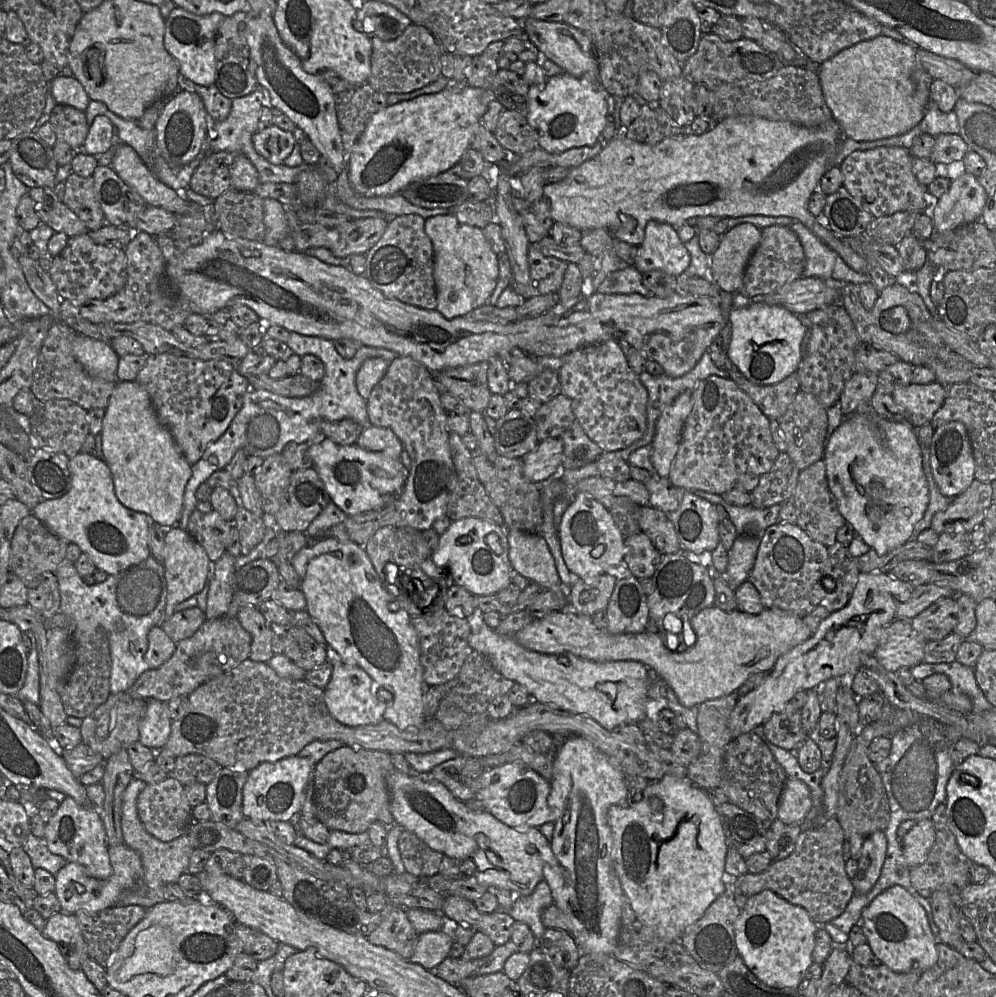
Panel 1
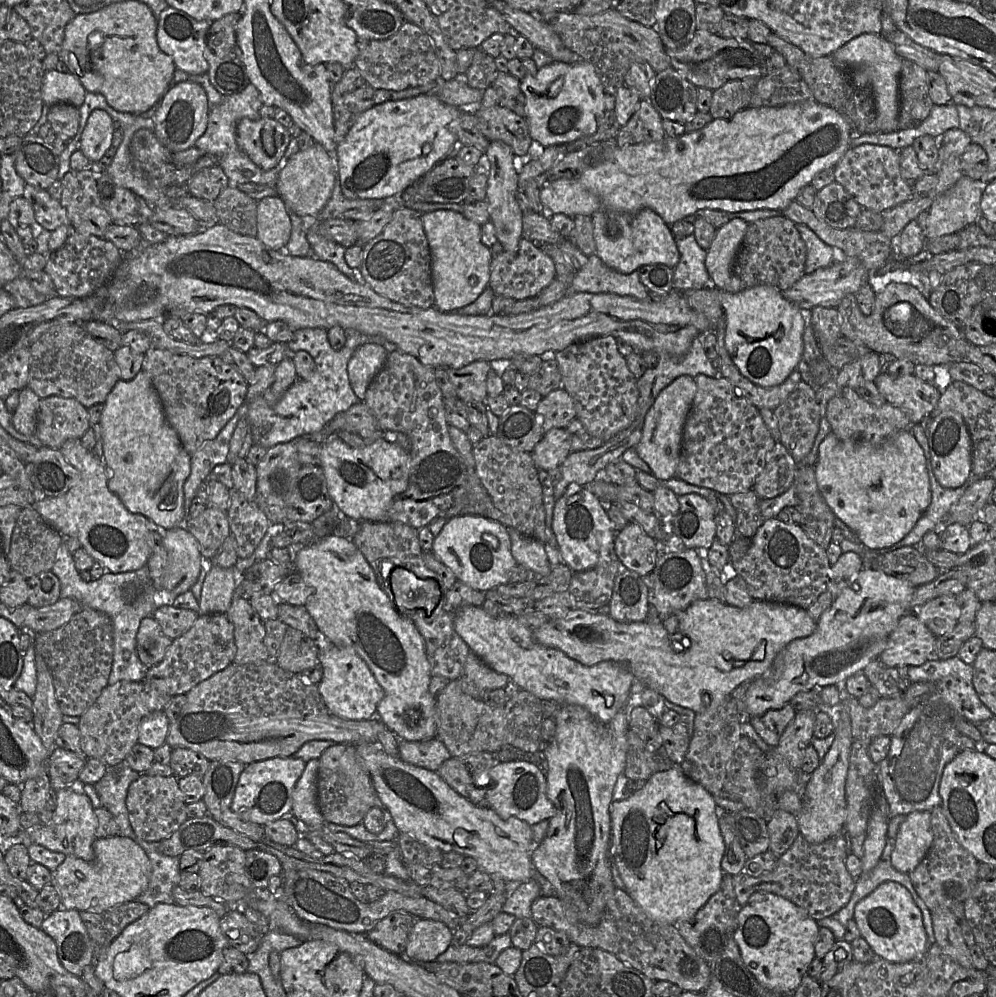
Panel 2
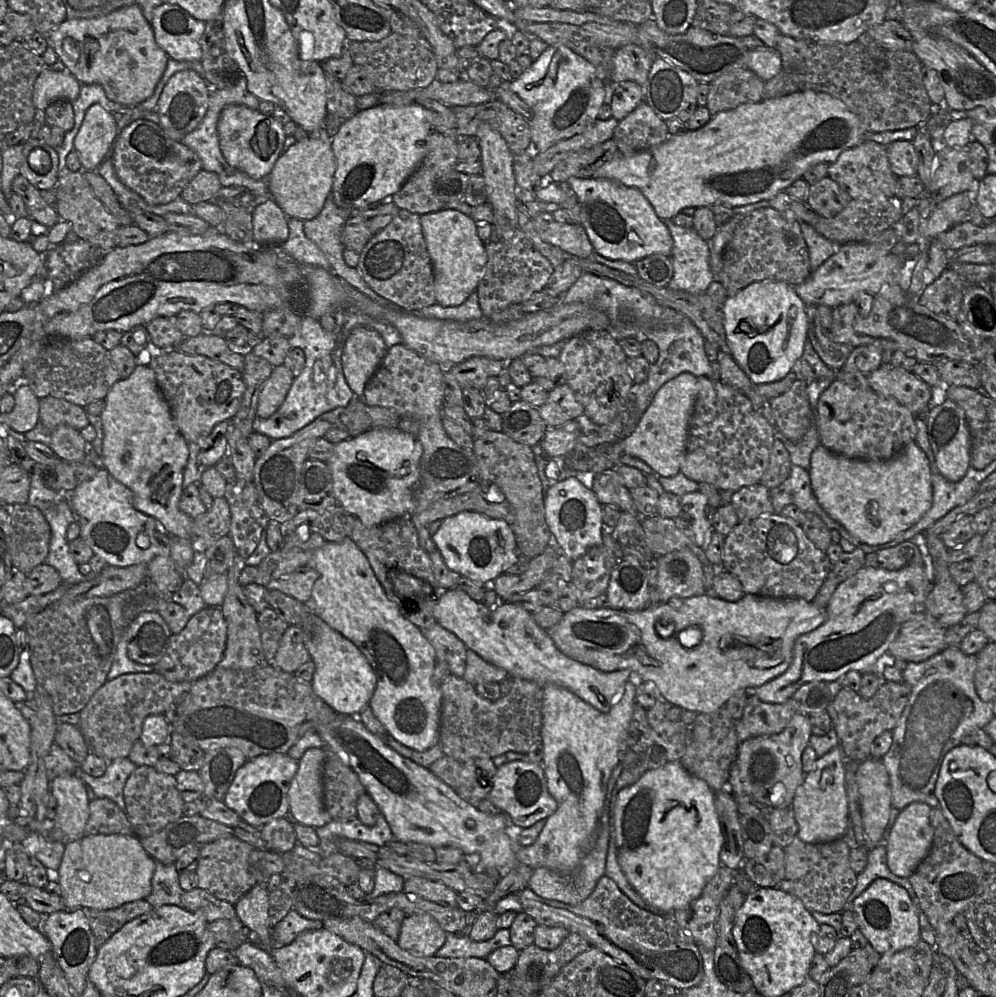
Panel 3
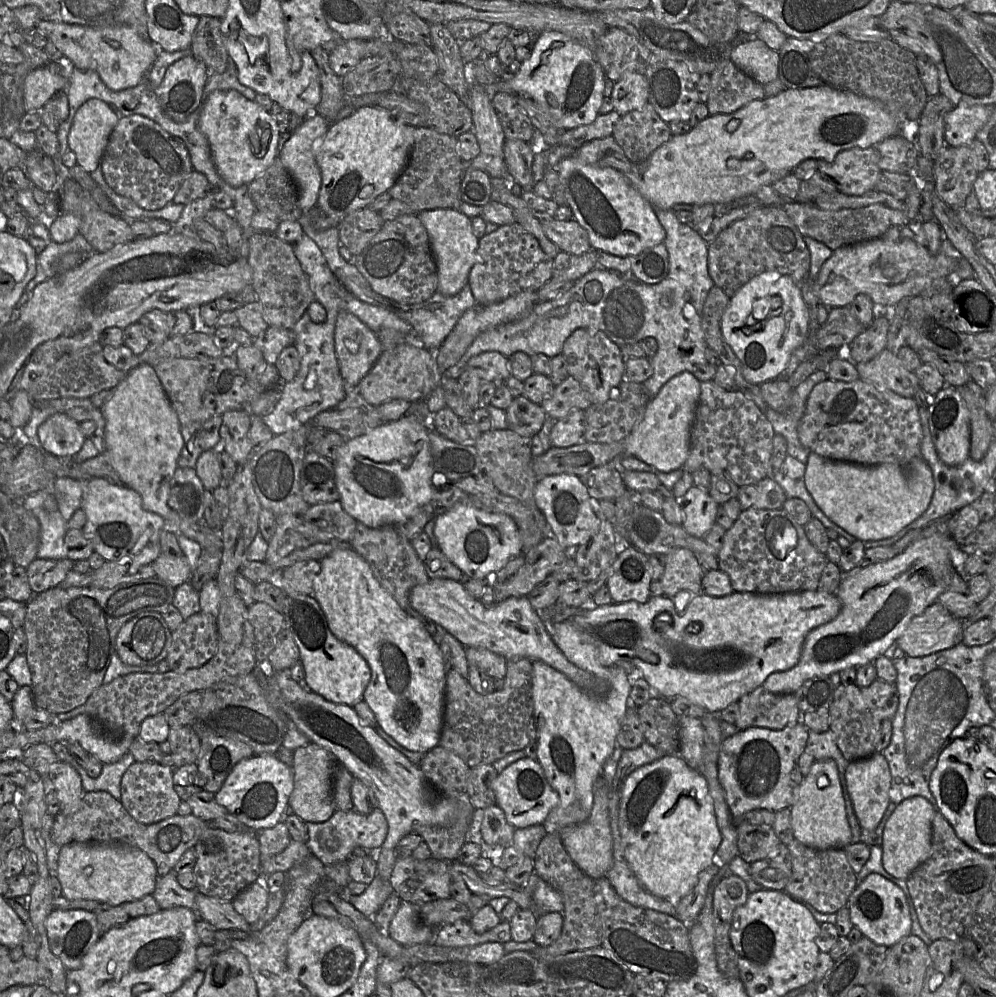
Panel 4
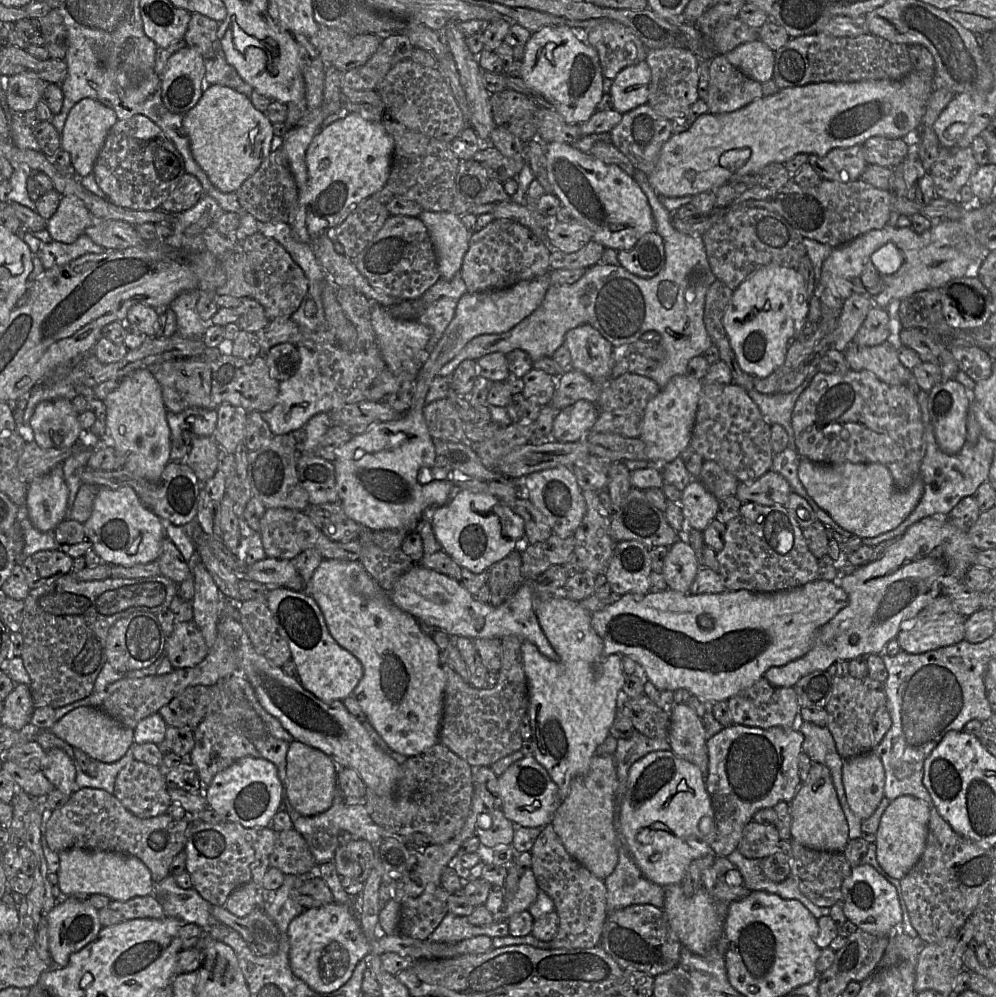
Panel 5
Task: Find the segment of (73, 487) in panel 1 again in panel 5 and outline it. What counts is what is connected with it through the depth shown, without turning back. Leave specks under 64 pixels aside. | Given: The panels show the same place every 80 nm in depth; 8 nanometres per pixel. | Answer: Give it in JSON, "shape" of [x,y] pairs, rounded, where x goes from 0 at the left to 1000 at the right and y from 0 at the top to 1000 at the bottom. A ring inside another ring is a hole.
{"shape":[[[64,399],[40,403],[30,428],[42,449],[69,449],[81,438],[79,415],[72,402]],[[131,487],[118,490],[99,488],[93,504],[92,516],[83,525],[83,529],[85,536],[92,544],[92,550],[100,558],[102,564],[109,567],[134,568],[158,562],[166,540],[165,524],[142,504],[136,491]]]}

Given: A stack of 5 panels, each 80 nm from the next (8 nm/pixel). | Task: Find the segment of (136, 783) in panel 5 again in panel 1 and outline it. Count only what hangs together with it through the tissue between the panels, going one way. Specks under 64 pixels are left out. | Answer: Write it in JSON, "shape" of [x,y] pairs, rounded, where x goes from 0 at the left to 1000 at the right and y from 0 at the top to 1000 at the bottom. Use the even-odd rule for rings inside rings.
{"shape":[[[173,778],[157,786],[148,786],[138,800],[139,819],[146,832],[154,840],[171,845],[186,838],[194,823],[185,788]]]}

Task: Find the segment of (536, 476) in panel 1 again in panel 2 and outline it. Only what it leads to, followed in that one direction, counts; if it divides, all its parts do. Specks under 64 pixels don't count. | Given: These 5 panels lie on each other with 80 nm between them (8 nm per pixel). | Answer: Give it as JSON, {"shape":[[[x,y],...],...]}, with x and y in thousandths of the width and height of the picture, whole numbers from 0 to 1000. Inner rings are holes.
{"shape":[[[555,429],[546,434],[533,453],[540,471],[552,472],[562,468],[573,454],[573,438],[568,429]]]}

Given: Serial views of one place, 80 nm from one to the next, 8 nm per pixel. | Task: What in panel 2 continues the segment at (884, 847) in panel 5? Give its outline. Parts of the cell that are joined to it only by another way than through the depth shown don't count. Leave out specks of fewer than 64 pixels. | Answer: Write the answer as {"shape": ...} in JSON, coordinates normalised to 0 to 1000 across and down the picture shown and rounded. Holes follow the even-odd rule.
{"shape":[[[919,813],[911,817],[904,827],[895,857],[895,866],[903,875],[914,877],[931,858],[937,846],[934,813]]]}

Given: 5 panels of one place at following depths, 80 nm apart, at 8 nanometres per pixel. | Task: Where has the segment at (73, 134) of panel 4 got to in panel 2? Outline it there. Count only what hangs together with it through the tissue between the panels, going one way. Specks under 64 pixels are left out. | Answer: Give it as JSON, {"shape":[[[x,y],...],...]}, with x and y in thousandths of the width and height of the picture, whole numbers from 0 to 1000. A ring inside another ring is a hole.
{"shape":[[[93,110],[81,134],[79,151],[91,163],[100,160],[111,146],[114,128],[115,122],[105,110]]]}

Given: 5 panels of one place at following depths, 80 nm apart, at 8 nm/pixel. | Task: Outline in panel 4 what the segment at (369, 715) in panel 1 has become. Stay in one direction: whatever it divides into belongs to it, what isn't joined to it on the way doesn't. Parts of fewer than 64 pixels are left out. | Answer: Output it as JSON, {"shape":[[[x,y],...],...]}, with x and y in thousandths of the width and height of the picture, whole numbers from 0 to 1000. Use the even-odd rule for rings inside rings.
{"shape":[[[288,597],[283,613],[285,631],[288,631],[300,651],[300,663],[306,673],[305,688],[335,706],[354,709],[364,702],[372,681],[368,663],[351,647],[343,644],[331,633],[325,614],[313,597]]]}

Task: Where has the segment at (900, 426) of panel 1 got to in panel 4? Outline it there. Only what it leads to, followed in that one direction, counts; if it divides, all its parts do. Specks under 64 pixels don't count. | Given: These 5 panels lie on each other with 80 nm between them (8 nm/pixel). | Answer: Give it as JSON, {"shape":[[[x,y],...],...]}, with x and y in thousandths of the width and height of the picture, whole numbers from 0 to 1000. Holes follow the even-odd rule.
{"shape":[[[814,453],[807,480],[810,491],[829,518],[864,543],[887,542],[900,537],[932,511],[938,493],[935,469],[925,457],[917,460],[911,468],[906,468],[901,465],[855,465]]]}

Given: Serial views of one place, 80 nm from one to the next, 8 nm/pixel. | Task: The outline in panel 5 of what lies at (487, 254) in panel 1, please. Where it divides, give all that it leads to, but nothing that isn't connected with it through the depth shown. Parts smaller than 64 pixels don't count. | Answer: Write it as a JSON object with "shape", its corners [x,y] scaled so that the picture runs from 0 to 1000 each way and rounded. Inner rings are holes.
{"shape":[[[425,211],[421,219],[428,227],[437,249],[442,279],[453,281],[463,272],[473,232],[463,217],[453,213]]]}

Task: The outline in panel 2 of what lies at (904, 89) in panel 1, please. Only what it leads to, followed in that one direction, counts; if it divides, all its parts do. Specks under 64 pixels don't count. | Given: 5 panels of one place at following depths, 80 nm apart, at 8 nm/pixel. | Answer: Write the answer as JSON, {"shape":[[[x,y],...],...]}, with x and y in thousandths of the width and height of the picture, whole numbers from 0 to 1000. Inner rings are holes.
{"shape":[[[864,34],[835,54],[836,59],[846,67],[856,70],[854,81],[860,87],[871,89],[881,110],[883,129],[896,131],[902,128],[903,76],[907,59],[899,52],[898,44],[886,34]]]}

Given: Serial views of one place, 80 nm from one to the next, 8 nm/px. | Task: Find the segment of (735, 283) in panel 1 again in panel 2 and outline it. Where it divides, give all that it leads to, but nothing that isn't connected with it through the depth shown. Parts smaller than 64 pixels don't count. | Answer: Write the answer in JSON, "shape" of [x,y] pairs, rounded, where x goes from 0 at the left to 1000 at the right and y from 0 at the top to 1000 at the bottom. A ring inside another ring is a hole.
{"shape":[[[738,219],[720,230],[710,251],[709,270],[716,287],[726,291],[732,284],[734,269],[751,229],[751,223]]]}

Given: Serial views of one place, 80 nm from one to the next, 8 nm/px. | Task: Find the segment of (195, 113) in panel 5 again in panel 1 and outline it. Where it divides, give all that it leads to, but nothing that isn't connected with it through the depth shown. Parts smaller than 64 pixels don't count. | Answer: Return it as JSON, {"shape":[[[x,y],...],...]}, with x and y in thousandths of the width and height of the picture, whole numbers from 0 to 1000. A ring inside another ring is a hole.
{"shape":[[[274,124],[255,133],[253,142],[260,155],[272,164],[281,165],[292,154],[297,140],[293,132]]]}

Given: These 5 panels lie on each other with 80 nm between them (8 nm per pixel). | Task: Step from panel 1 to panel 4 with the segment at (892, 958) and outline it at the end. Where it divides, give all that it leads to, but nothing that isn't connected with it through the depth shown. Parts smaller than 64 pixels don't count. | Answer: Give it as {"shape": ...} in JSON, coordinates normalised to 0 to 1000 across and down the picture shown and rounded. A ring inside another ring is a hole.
{"shape":[[[873,876],[861,886],[850,909],[856,928],[882,948],[893,951],[915,938],[916,923],[909,896],[902,888],[882,876]]]}

